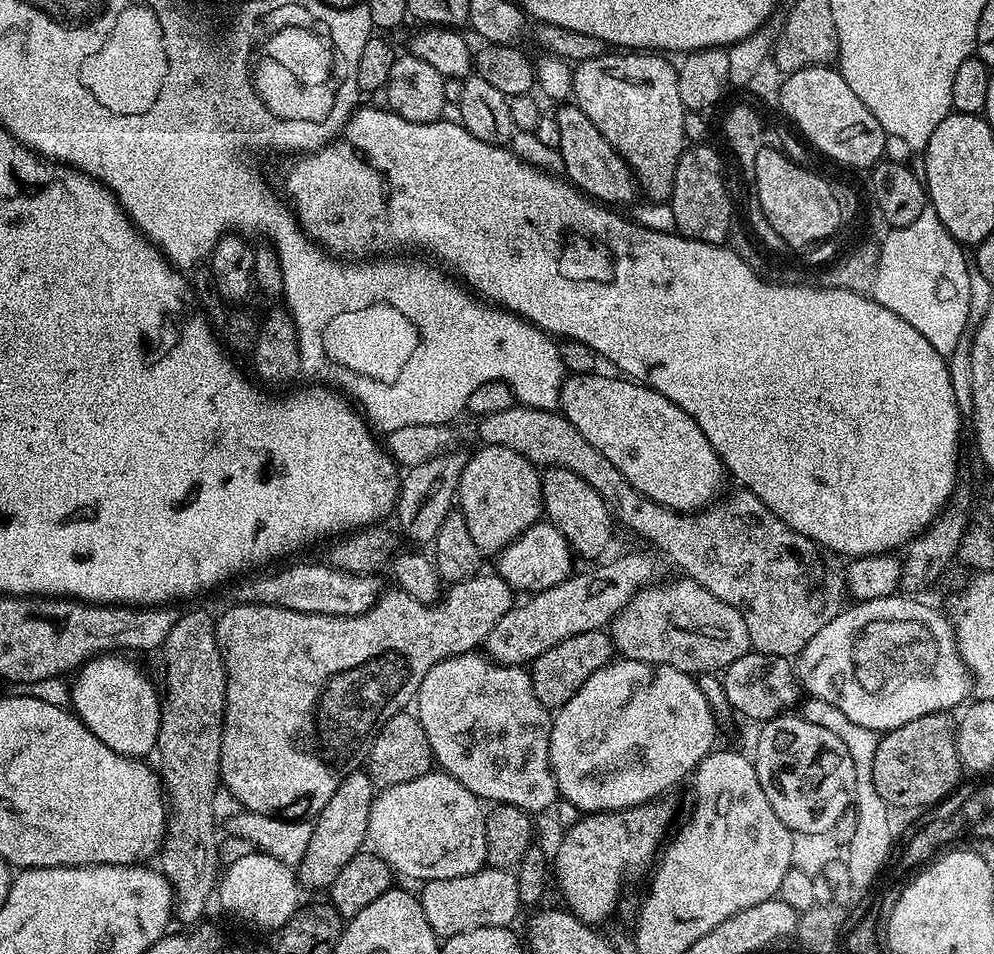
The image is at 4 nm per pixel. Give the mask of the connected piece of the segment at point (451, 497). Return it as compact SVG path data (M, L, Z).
M453 450L438 458L430 458L430 462L422 462L422 466L414 466L403 473L400 481L400 494L394 501L394 513L400 523L399 531L417 540L420 544L431 545L439 527L445 522L449 512L453 511L454 501L460 491L462 470L469 458L467 451Z

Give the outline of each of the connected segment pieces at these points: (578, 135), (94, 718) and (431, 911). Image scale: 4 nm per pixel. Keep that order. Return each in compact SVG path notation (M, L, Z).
M564 102L557 108L560 109L556 112L555 143L558 145L559 163L562 168L564 164L568 171L567 179L585 196L605 206L631 205L637 199L638 185L628 163L615 152L610 142L606 142L598 126L594 126L594 122L590 122L590 118L586 118L586 114L575 103Z
M105 654L103 656L97 656L94 660L89 660L83 668L75 673L74 679L76 679L76 681L72 684L72 704L70 703L70 708L74 715L77 716L81 722L95 734L95 736L102 738L102 742L106 742L106 746L110 746L110 750L114 750L123 756L144 758L147 757L146 754L148 751L151 753L156 747L156 739L158 738L158 730L160 729L160 706L162 703L162 696L158 691L157 685L155 688L155 686L148 681L147 674L144 673L132 660L135 659L129 658L124 654Z
M485 866L474 874L458 878L430 880L419 889L422 914L438 938L462 934L466 930L478 930L486 926L506 928L515 925L516 915L522 909L520 884L515 871Z

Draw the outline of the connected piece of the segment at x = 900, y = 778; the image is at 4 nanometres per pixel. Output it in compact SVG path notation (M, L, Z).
M948 712L922 715L905 726L889 729L874 754L873 779L884 801L891 807L918 808L946 800L962 775L955 740L956 722Z

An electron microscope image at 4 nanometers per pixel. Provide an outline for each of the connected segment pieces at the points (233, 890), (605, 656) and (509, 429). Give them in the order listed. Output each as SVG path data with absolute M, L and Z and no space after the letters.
M253 852L236 859L223 871L218 882L217 897L221 904L236 917L260 928L283 929L295 916L300 906L300 883L291 865L279 862L273 856Z
M597 630L574 634L574 638L566 638L558 642L558 646L550 646L546 654L542 654L530 665L532 689L542 702L542 706L549 710L557 710L566 702L570 702L588 678L599 668L606 667L613 659L614 649L612 637L607 631Z
M514 406L510 410L502 410L502 414L490 414L479 421L481 441L484 444L506 446L506 450L514 450L514 454L522 454L537 466L555 466L565 468L578 474L594 491L597 492L620 520L636 536L649 540L657 553L663 554L669 561L673 560L681 568L683 575L692 584L700 584L714 598L722 598L730 606L734 606L742 614L746 622L746 630L750 630L752 648L767 656L786 656L795 658L801 650L837 616L846 604L846 564L835 552L816 544L806 534L798 534L782 518L773 512L747 490L736 490L728 497L717 499L698 512L676 512L672 508L662 506L650 498L646 498L607 458L602 458L572 423L559 411L531 406Z

